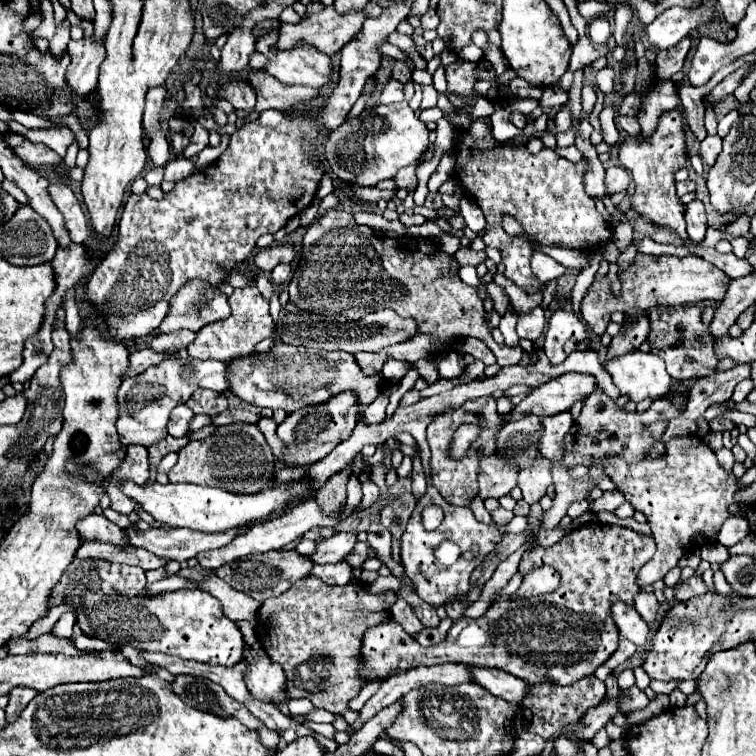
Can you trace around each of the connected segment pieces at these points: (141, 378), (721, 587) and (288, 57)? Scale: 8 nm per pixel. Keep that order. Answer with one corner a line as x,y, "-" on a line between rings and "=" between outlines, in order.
176,359
176,361
164,361
156,367
148,367
138,377
126,377
120,391
118,391
118,405
120,405
120,417
116,421
120,441
124,445
144,445
150,447
158,441
162,441
168,431
166,423
170,417
170,411
186,403
188,397
196,389
212,389
218,393
228,391
228,363
224,361
200,361
200,359
=
720,570
714,572
713,580
715,585
715,590
717,593
732,597
741,597
739,593
737,593
735,590
733,590
730,587
723,573
=
272,29
264,37
258,37
258,41
256,41
256,51
264,53
268,57
266,69
272,77
276,77
284,85
306,85
306,87
312,87
312,89
324,89
330,83
334,83
336,67
334,67
334,63
328,55
324,55
324,53
312,49
312,47
294,47
294,49
288,49
288,51
272,53
270,47
276,43
276,35
278,35
278,29

